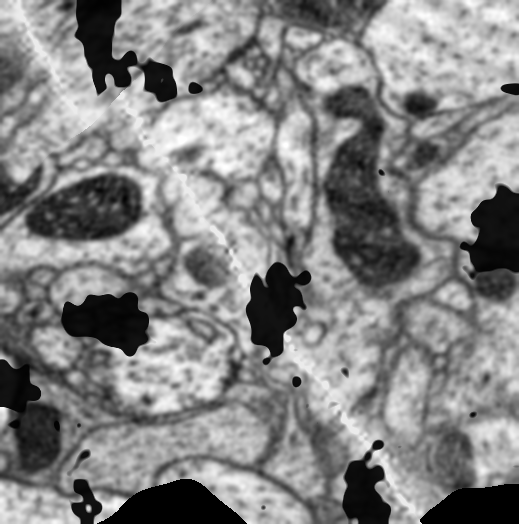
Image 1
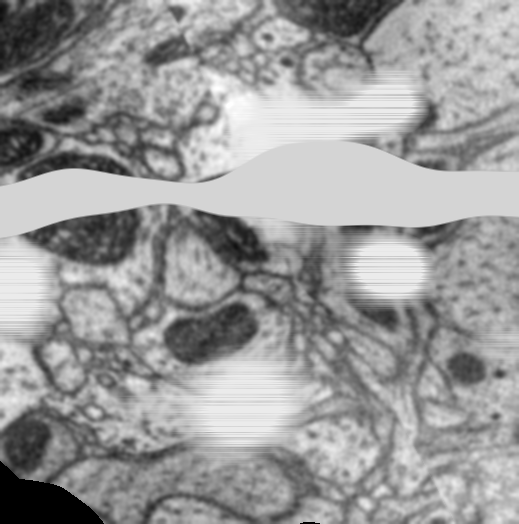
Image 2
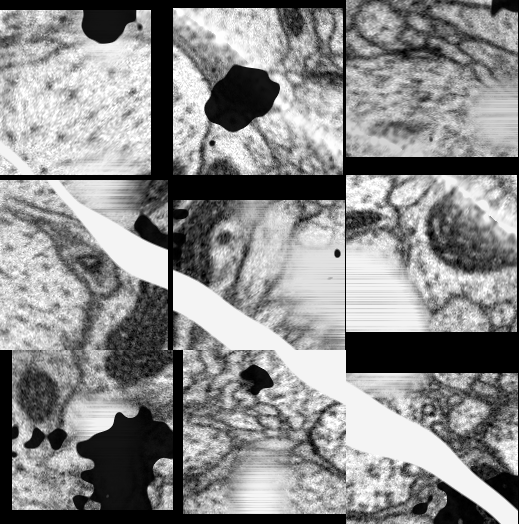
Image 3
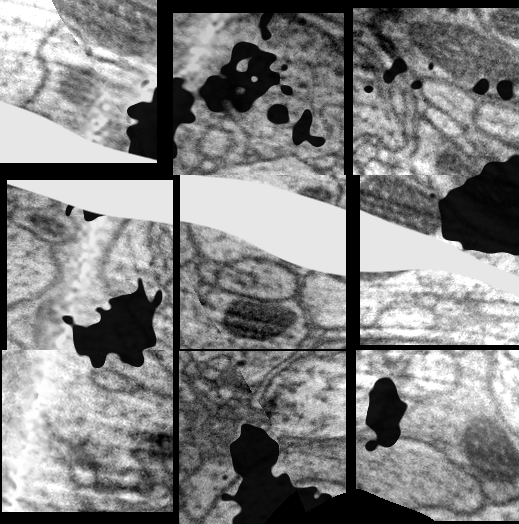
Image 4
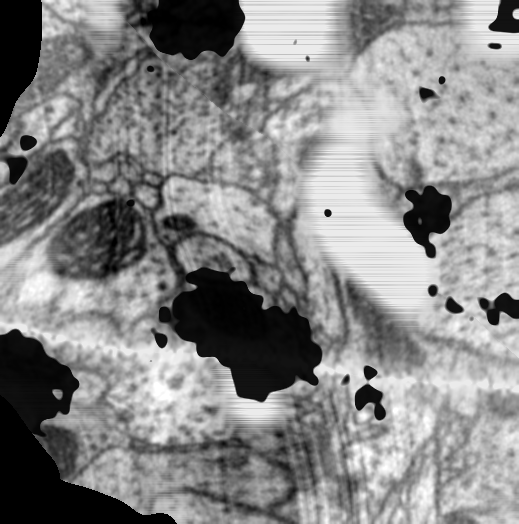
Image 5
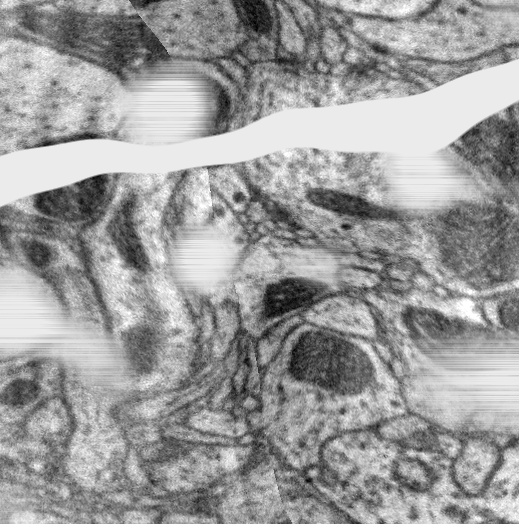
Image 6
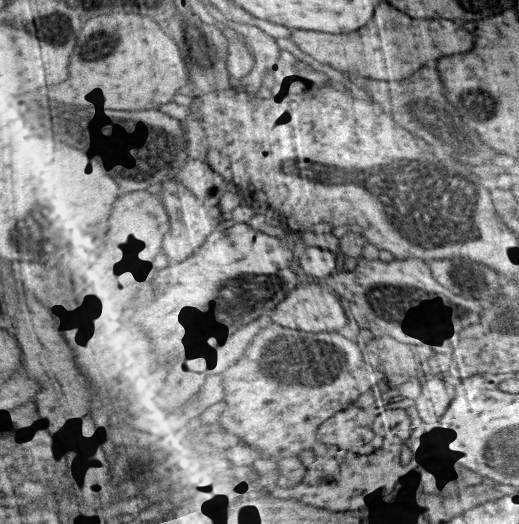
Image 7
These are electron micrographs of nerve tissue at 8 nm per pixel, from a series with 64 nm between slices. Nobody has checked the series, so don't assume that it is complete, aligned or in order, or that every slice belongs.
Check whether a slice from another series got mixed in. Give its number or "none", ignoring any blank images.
none

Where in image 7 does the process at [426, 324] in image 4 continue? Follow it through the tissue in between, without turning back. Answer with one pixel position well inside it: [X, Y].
[388, 357]

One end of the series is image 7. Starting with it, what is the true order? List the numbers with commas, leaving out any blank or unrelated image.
7, 6, 2, 3, 1, 5, 4

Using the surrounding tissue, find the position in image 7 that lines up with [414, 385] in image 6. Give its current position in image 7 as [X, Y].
[382, 353]

